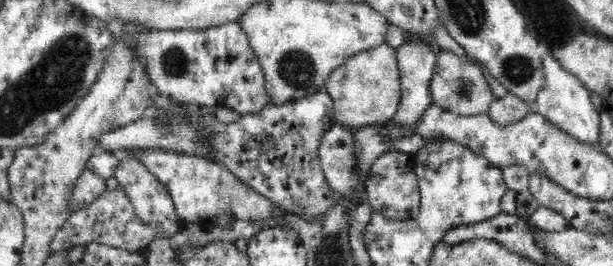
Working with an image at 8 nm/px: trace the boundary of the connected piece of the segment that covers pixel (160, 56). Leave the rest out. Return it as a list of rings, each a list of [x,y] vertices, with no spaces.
[[[228,22],[206,29],[151,30],[141,33],[138,42],[132,54],[140,58],[140,64],[144,66],[148,79],[157,91],[169,95],[173,100],[211,108],[228,106],[242,115],[258,113],[269,102],[261,63],[239,22]]]

